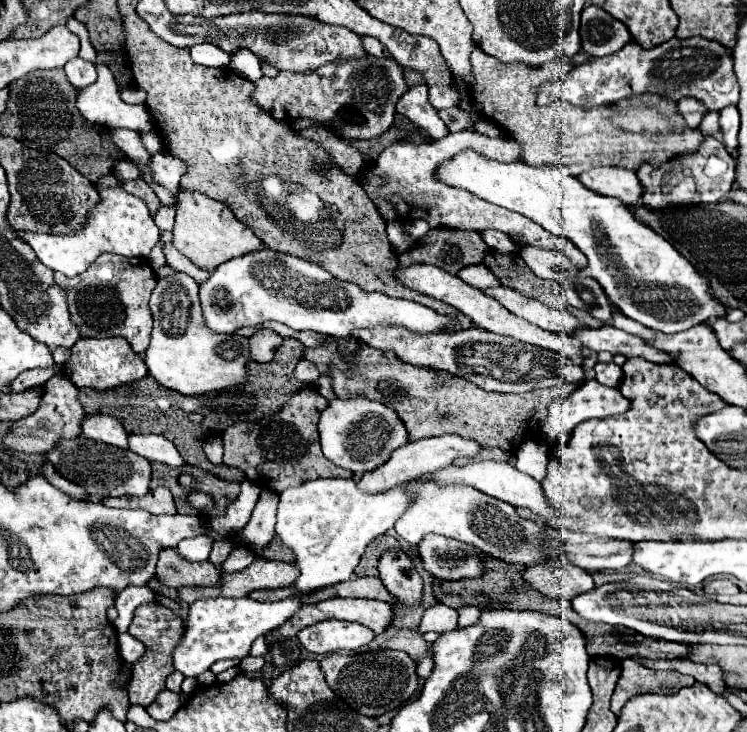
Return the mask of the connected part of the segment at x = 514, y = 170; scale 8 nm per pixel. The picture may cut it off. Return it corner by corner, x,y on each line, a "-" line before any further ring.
468,148
468,150
462,150
460,154
456,154
454,158
438,164
436,178
446,186
462,188
490,204
518,212
518,214
526,216
528,220
540,224
544,230
564,238
564,240
570,240
588,260
584,274
588,278
594,278
604,288
608,300
614,302
614,306
626,318
632,318
650,330
664,332
664,334
676,334
686,328
692,328
694,324
706,322
708,318
718,318
718,316
726,314
724,304
712,296
708,278
702,276
670,242
666,242
652,228
648,228
646,224
636,220
636,216
626,208
624,202
588,190
564,166
554,166
554,164
552,166
548,166
548,164
530,166
520,160
502,164
502,162
490,160
490,158

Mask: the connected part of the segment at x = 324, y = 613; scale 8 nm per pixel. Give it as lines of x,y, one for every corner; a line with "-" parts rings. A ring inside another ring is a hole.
330,598
330,600
322,600
318,604
302,604
302,608
290,618
286,620
282,626
278,626
276,630
268,632
264,638
266,638
266,644
270,646
272,642
276,642
278,638
292,638
296,636
298,630
310,626
310,624
316,624
316,622
322,622
322,620
330,620
330,618
336,618
336,620
348,620
348,622
358,622
358,624
364,624
368,626
370,630
374,630
376,634
384,632
386,626
390,624
390,604
386,602
378,602
378,600
356,600
356,598

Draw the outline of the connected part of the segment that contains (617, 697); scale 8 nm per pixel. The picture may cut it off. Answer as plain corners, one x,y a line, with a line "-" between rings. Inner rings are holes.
622,660
620,678
612,696
612,712
618,716
622,706
636,694
676,694
680,688
692,686
696,680
672,670
648,670
634,660
-
662,680
680,680
680,684
664,684

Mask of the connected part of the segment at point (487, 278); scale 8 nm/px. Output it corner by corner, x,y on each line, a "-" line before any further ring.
484,264
466,266
466,270
460,270
458,278
462,278
466,284
470,284
470,286
474,286
478,290
486,290
486,288
500,286
500,280

